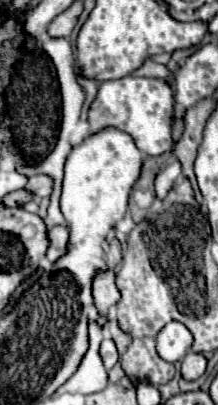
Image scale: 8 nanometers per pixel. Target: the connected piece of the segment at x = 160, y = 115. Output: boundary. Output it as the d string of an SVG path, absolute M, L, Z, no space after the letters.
M130 75L122 79L110 79L100 83L98 97L90 105L90 113L88 113L90 133L96 133L112 125L130 133L136 147L144 155L162 155L170 151L174 145L170 135L172 113L174 113L172 89L162 79L146 79L146 77L130 77Z

